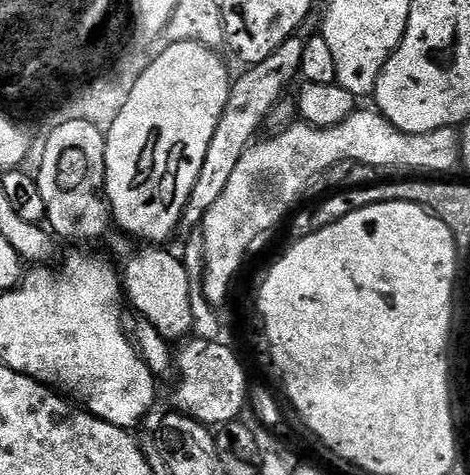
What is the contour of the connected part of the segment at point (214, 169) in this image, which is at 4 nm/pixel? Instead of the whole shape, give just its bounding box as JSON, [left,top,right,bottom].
[176,35,305,234]

